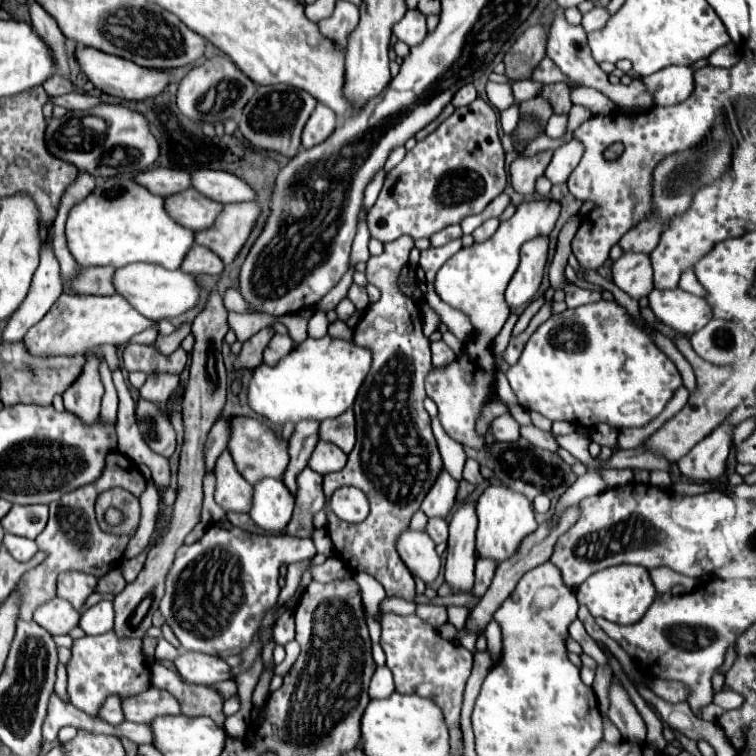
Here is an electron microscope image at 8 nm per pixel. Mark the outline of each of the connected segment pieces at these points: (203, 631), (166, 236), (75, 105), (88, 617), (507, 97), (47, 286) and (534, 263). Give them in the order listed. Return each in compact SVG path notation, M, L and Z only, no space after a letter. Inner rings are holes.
M215 523L207 527L197 543L177 551L159 611L185 651L219 657L235 649L243 651L255 637L255 631L259 631L259 619L279 599L279 567L283 563L303 561L315 553L311 539L259 537L229 523Z
M117 175L103 179L77 205L71 207L65 223L67 247L81 267L129 263L161 263L167 269L179 269L193 245L193 231L175 223L165 207L163 197L153 195L131 177Z
M67 93L67 95L59 95L59 97L51 97L51 103L53 105L61 105L69 111L75 111L75 109L91 109L93 105L101 103L97 97L89 97L85 93Z
M101 601L93 607L89 607L79 625L87 635L101 635L113 629L113 603L111 601Z
M487 81L487 97L489 97L489 103L493 107L497 107L499 111L507 109L509 105L515 103L513 95L511 95L511 87L499 85L499 83L493 83L493 81Z
M43 239L41 243L41 263L33 275L31 289L21 303L21 307L13 313L11 321L5 327L5 341L21 341L31 325L35 325L59 299L63 291L59 277L59 261L53 253L51 239Z
M539 237L523 243L521 263L505 291L505 301L511 309L529 303L537 295L547 263L547 243L549 237Z

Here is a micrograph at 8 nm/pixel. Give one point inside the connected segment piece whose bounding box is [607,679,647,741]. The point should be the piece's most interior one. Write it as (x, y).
(623, 713)

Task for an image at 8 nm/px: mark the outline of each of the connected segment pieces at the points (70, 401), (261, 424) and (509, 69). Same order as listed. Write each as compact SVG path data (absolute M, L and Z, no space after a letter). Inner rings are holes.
M87 355L79 379L75 379L75 383L63 393L65 409L79 415L85 423L93 423L99 417L103 397L103 381L99 375L101 361L103 355Z
M235 417L233 419L233 433L227 447L233 455L237 471L243 475L245 481L255 485L259 479L273 477L283 481L283 471L287 469L287 439L277 435L265 421L257 417Z
M533 25L525 29L525 33L513 43L513 47L507 51L503 59L505 75L515 81L529 79L533 69L545 57L545 47L547 47L547 25Z

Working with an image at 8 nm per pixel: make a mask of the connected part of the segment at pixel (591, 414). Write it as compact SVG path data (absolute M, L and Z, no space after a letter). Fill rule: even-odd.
M597 301L575 307L573 311L551 315L527 341L521 359L507 371L507 379L527 411L537 411L551 421L581 423L591 429L607 423L613 429L641 427L655 419L673 393L683 385L675 363L653 343L649 329L633 319L625 307L615 301Z

